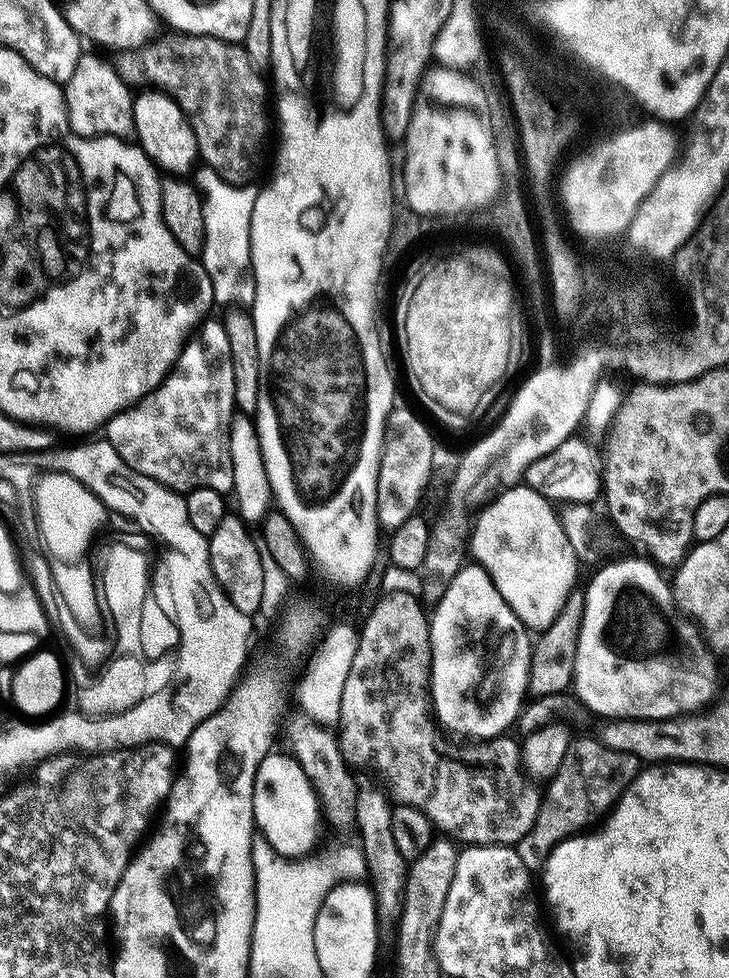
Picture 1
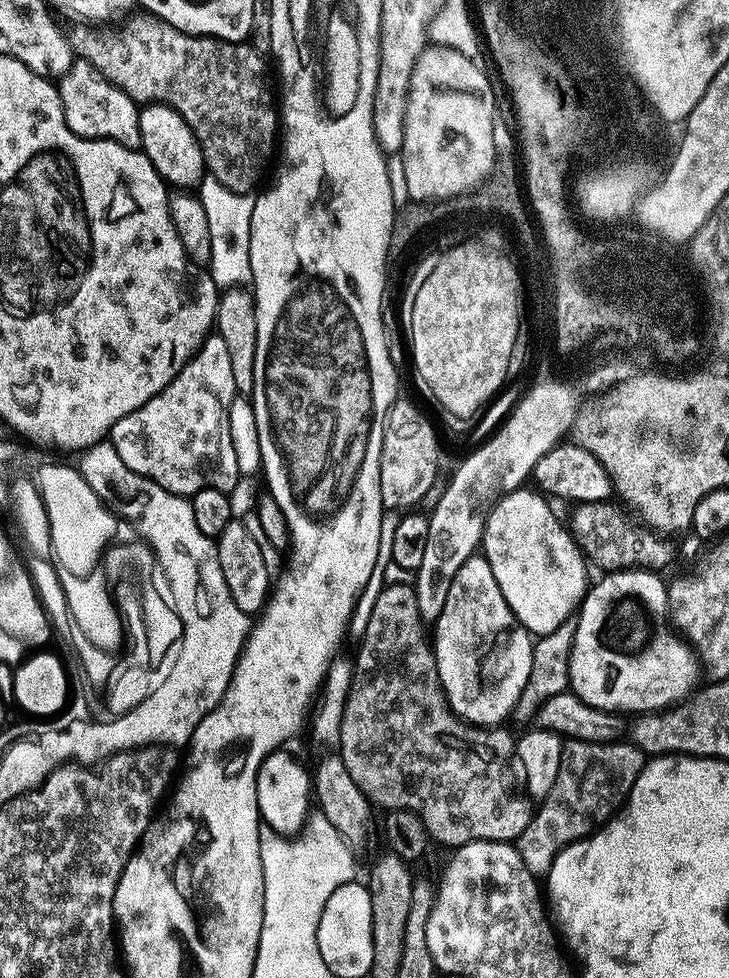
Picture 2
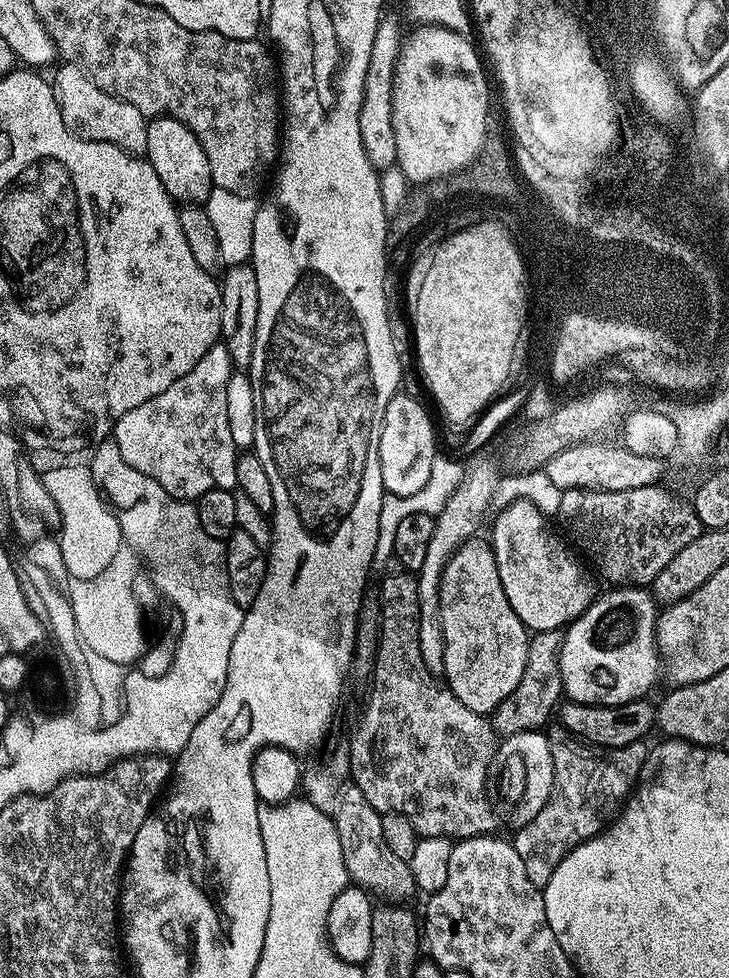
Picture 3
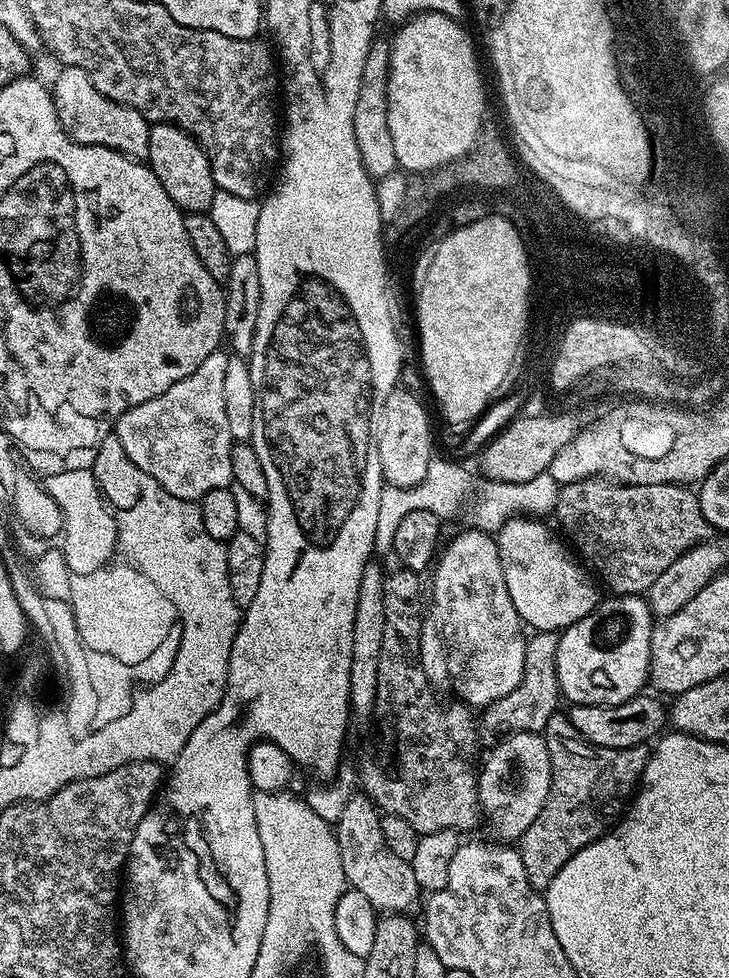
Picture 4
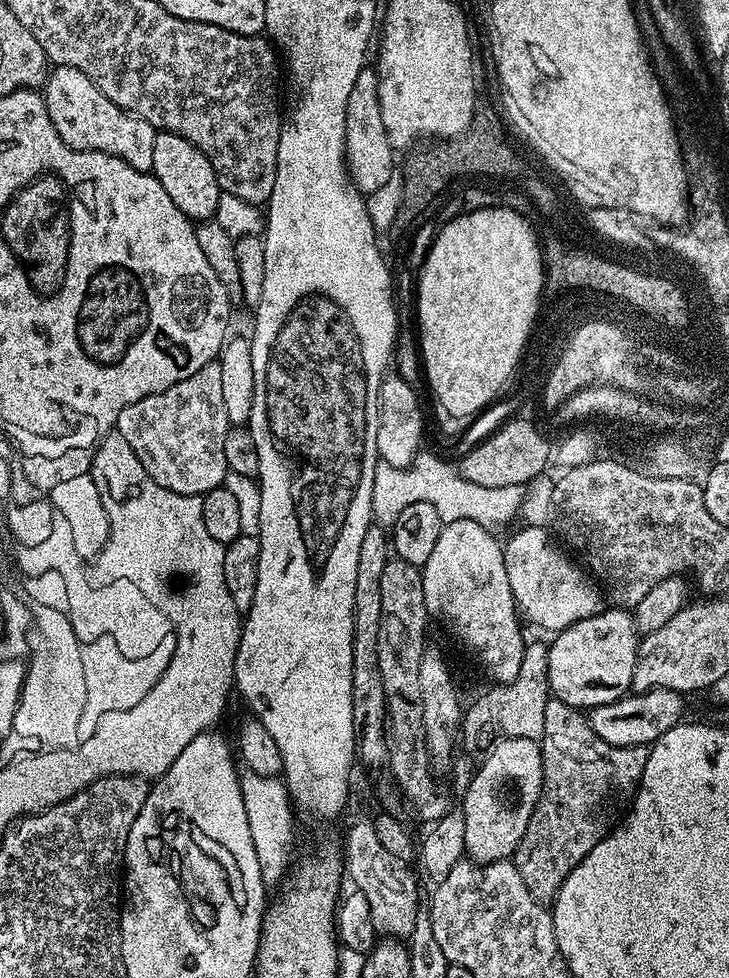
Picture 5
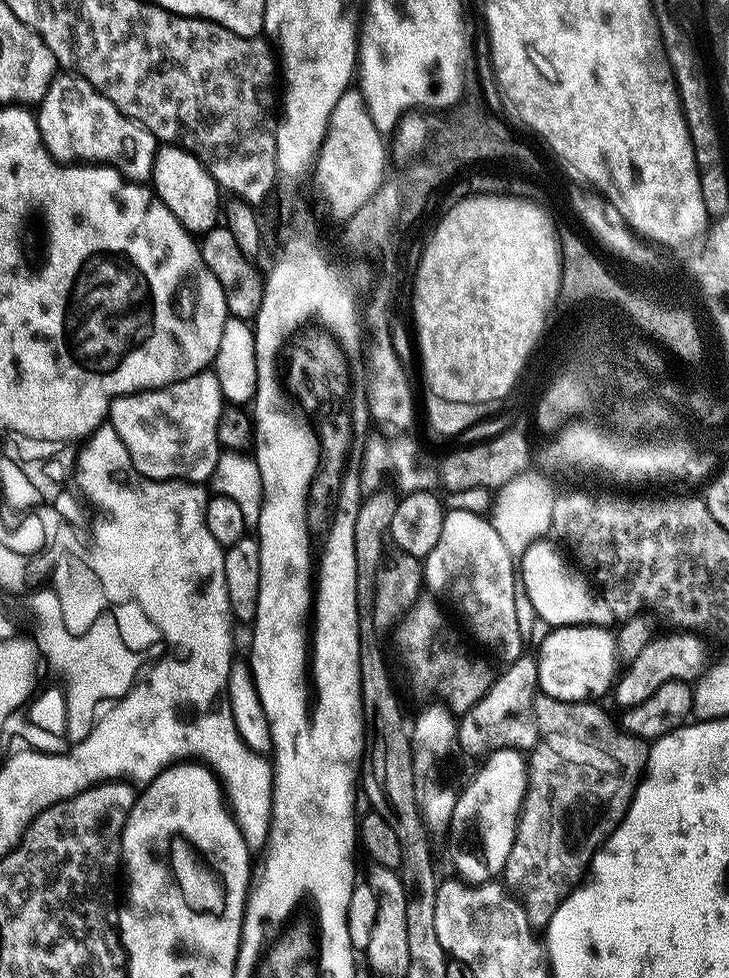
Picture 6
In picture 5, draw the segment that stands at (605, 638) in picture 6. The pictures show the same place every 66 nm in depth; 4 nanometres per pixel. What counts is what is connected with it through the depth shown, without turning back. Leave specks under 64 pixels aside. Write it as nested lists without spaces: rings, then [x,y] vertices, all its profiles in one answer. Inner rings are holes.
[[[615,606],[606,608],[598,611],[595,616],[570,625],[564,631],[557,631],[554,636],[556,641],[548,644],[548,687],[555,699],[566,702],[572,708],[597,708],[629,695],[638,647],[636,624],[631,611]]]

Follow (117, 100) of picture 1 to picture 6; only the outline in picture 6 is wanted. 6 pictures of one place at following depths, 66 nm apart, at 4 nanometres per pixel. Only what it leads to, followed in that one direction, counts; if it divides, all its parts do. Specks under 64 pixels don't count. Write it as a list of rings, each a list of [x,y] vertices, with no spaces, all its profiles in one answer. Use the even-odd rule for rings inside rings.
[[[64,70],[56,75],[44,99],[35,109],[36,124],[48,152],[61,162],[91,162],[117,168],[126,180],[151,181],[158,141],[146,126],[132,120],[110,98],[106,98],[86,78]]]

